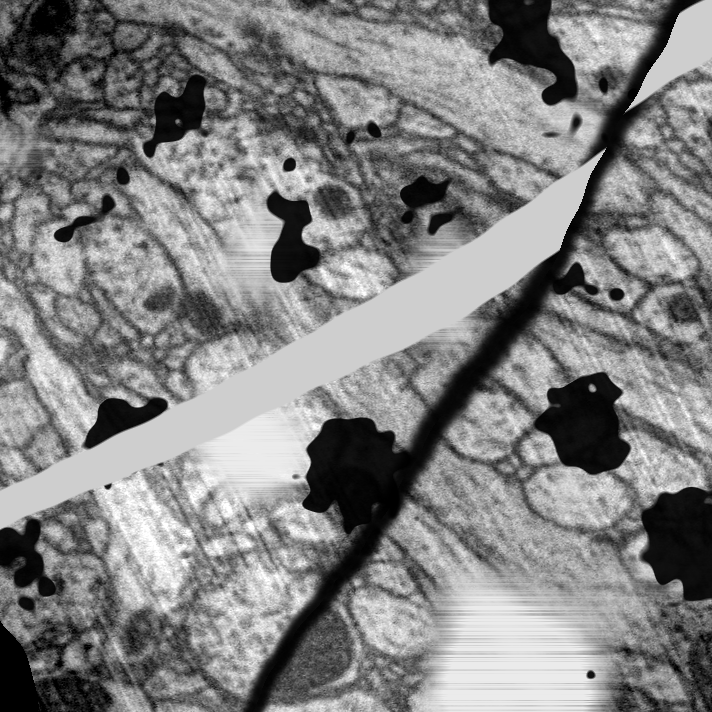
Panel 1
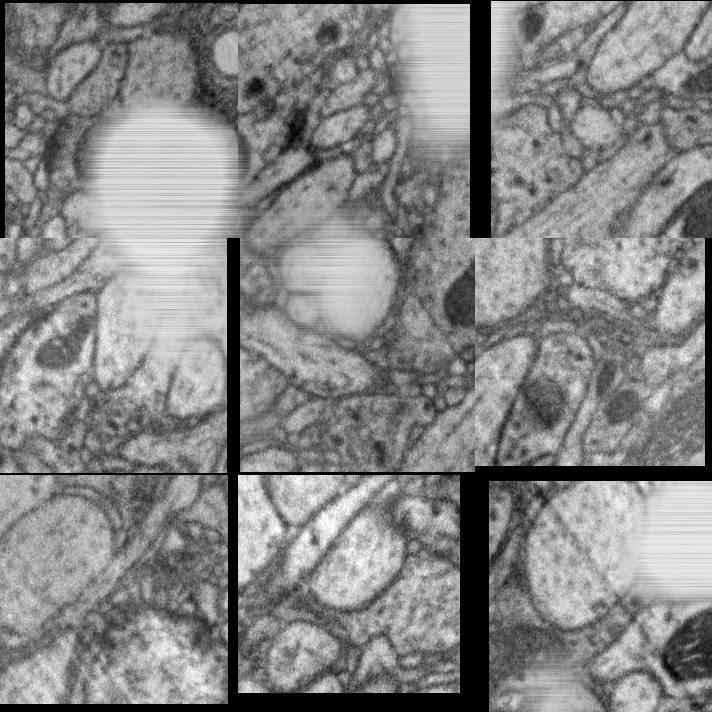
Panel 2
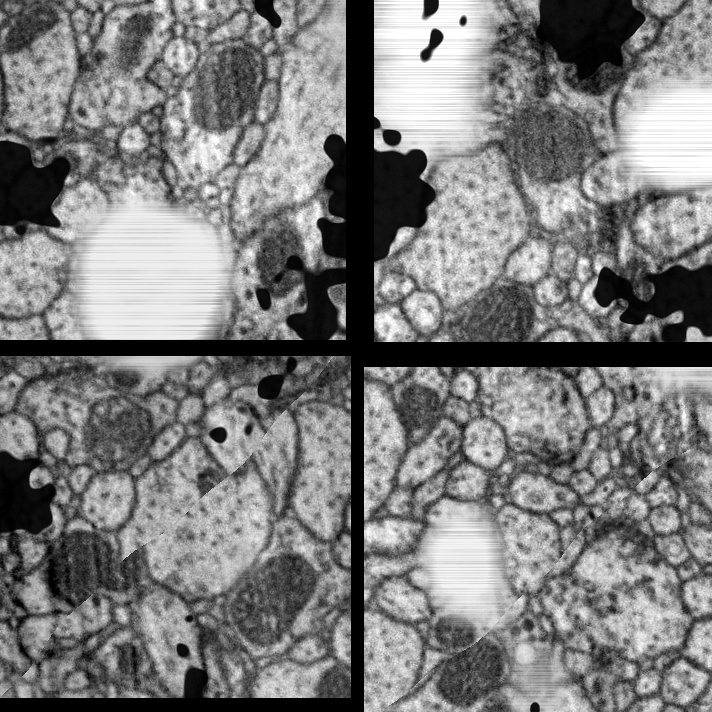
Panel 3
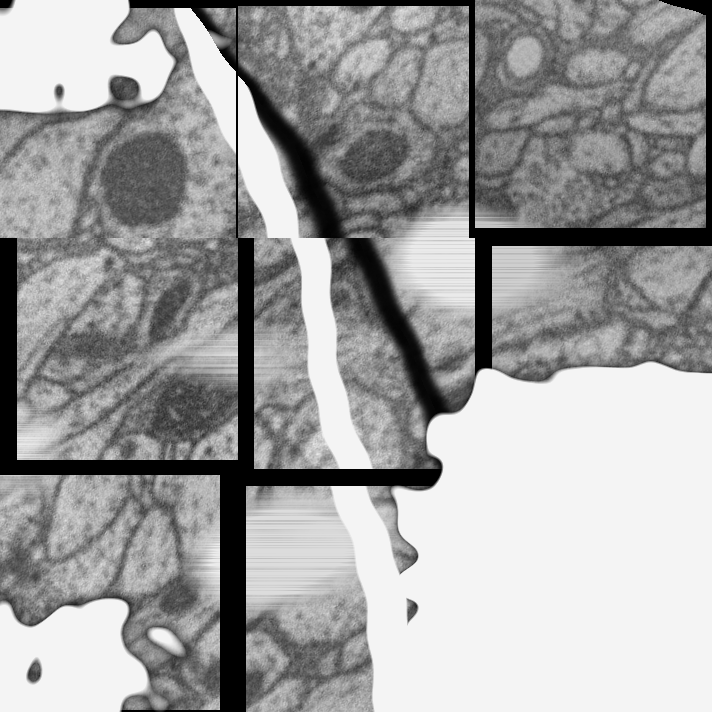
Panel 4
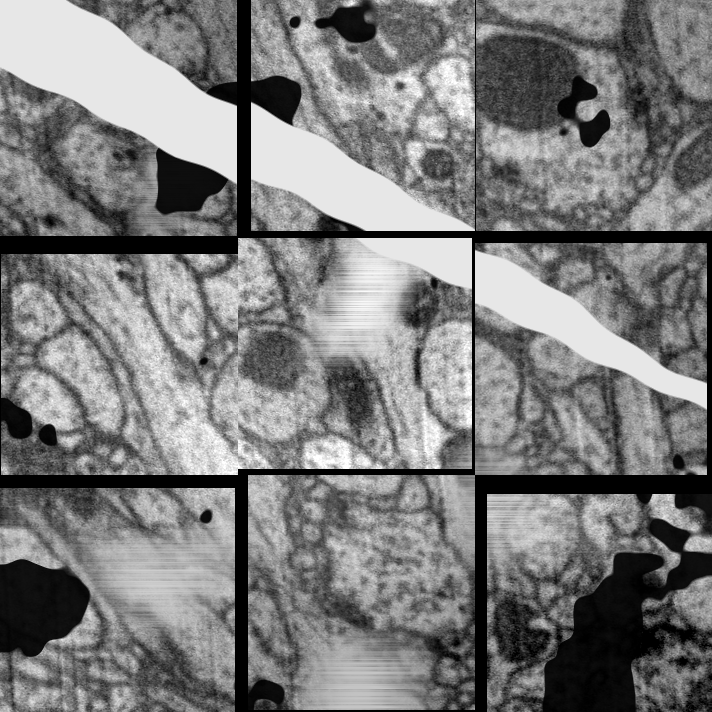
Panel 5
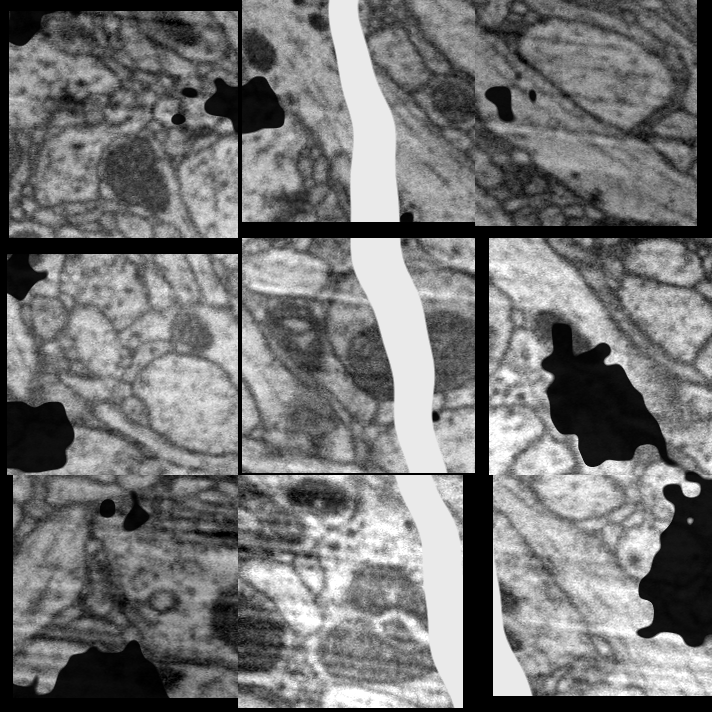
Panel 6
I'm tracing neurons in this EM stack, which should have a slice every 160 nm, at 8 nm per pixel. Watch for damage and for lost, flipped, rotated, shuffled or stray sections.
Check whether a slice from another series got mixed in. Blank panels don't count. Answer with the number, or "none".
3

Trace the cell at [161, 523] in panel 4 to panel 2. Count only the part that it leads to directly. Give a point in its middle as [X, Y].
[201, 380]

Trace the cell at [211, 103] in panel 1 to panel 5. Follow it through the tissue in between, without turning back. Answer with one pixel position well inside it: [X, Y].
[418, 663]

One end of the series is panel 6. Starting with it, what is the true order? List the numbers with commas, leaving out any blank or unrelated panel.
6, 5, 1, 4, 2

